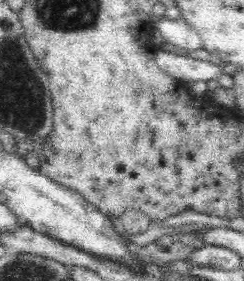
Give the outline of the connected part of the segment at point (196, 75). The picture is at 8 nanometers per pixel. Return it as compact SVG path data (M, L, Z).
M158 49L155 53L156 64L162 71L184 82L216 80L224 75L218 64L190 56L177 55Z

